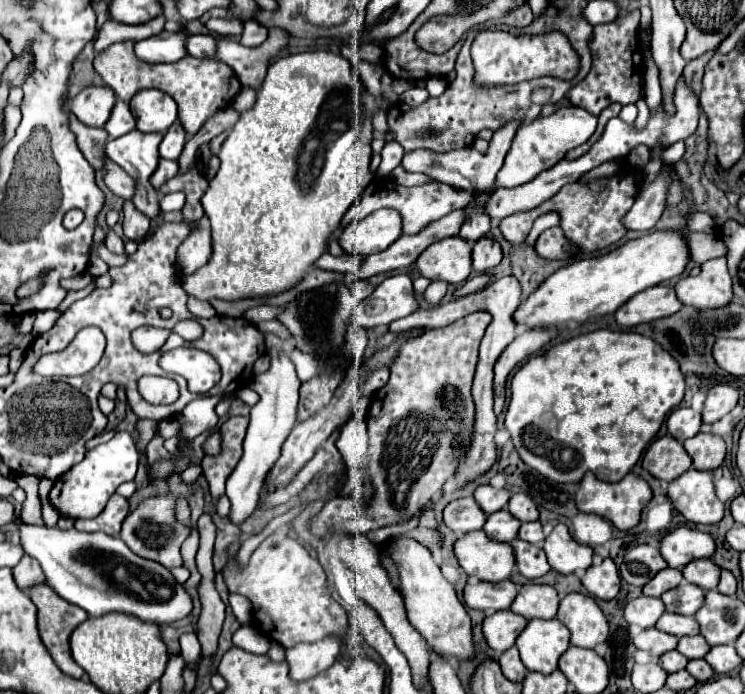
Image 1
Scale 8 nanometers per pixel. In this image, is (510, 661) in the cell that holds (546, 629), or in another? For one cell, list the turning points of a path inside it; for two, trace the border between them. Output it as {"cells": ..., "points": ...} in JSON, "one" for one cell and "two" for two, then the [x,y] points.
{"cells":"two","points":[[515,645],[518,647],[519,655],[522,659],[522,662],[524,663],[524,666],[526,666],[526,668],[529,671]]}

